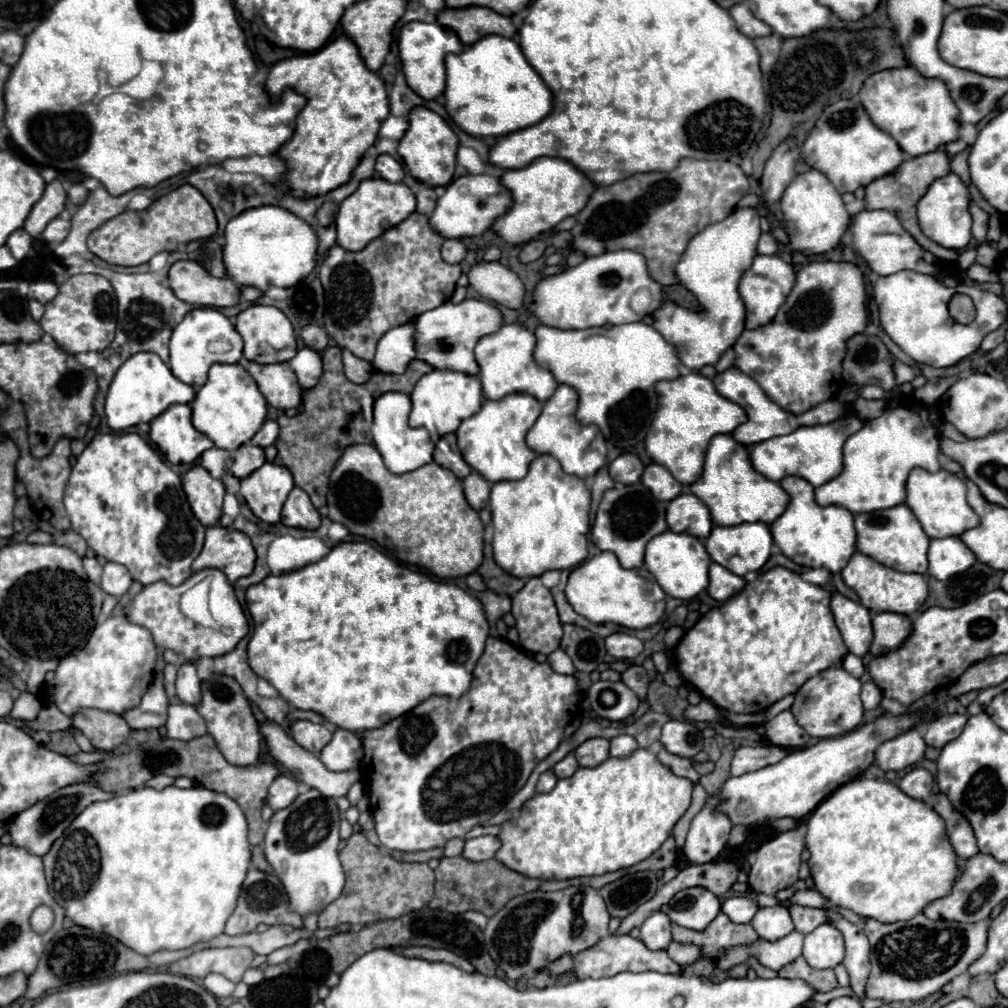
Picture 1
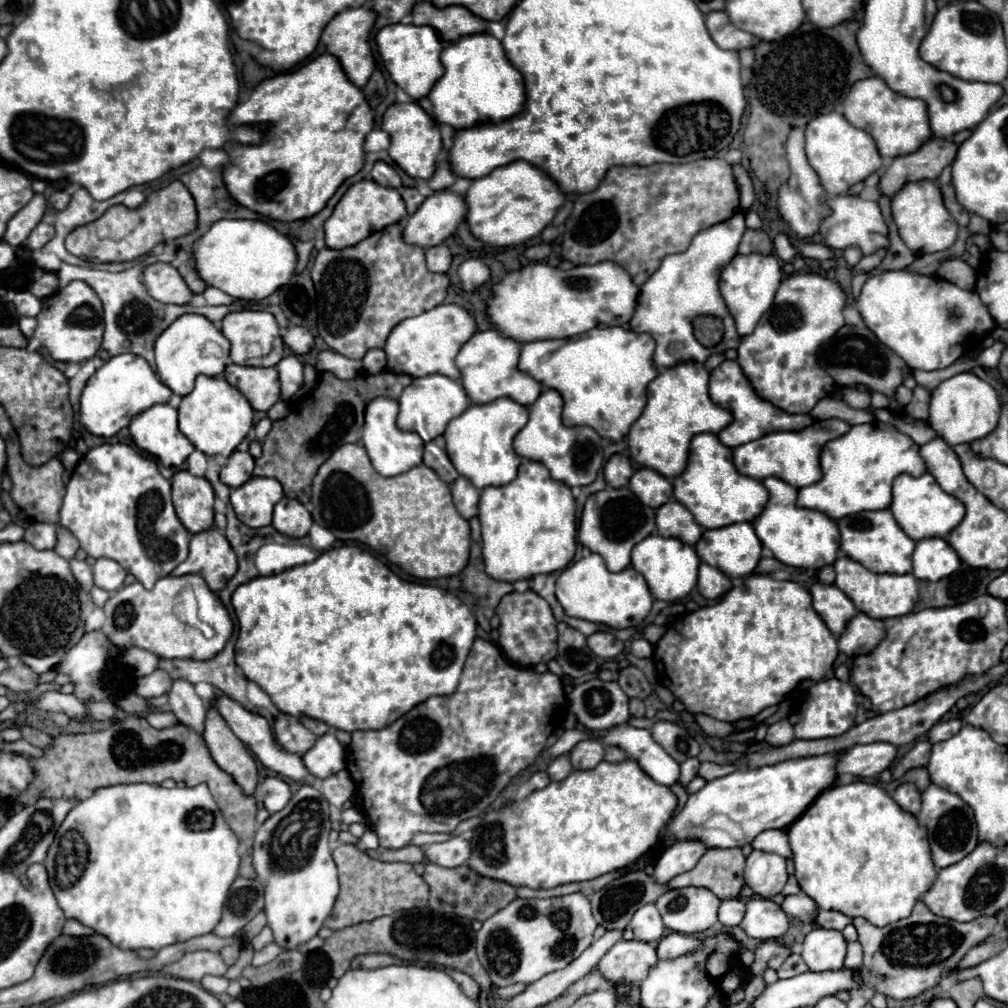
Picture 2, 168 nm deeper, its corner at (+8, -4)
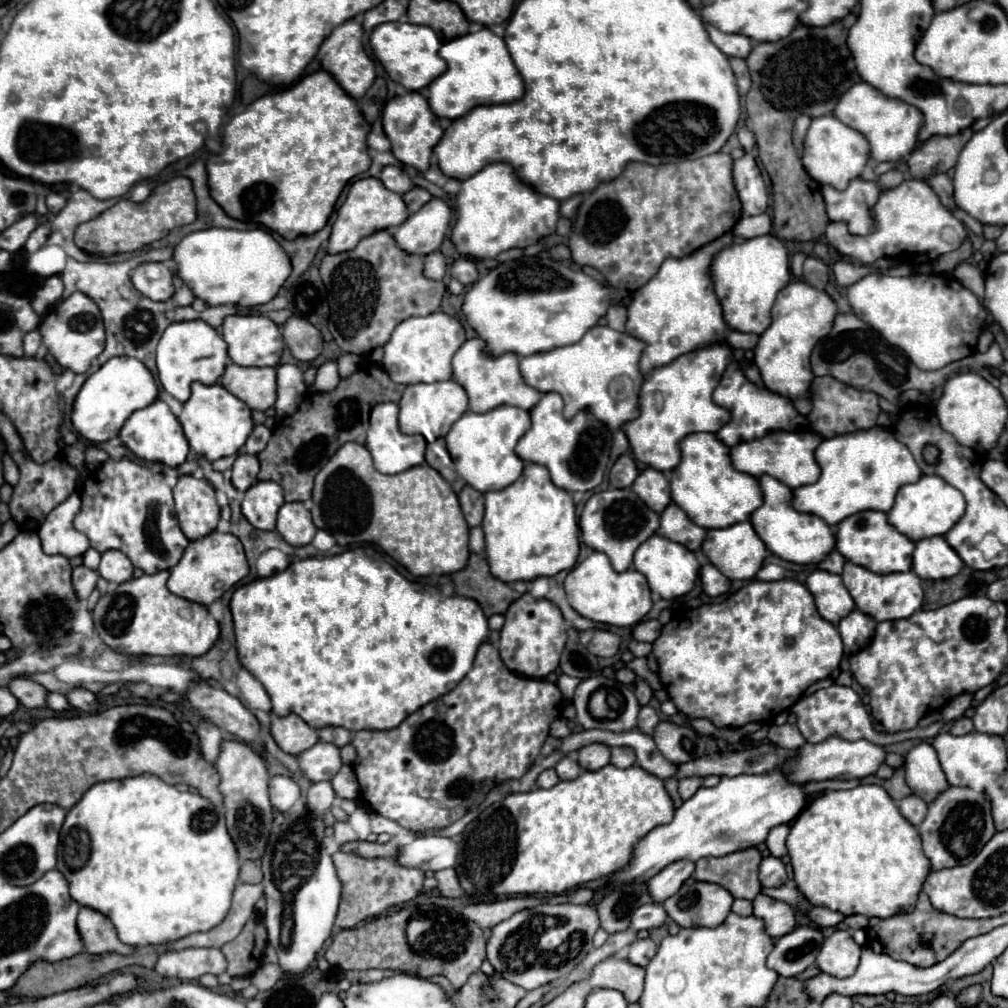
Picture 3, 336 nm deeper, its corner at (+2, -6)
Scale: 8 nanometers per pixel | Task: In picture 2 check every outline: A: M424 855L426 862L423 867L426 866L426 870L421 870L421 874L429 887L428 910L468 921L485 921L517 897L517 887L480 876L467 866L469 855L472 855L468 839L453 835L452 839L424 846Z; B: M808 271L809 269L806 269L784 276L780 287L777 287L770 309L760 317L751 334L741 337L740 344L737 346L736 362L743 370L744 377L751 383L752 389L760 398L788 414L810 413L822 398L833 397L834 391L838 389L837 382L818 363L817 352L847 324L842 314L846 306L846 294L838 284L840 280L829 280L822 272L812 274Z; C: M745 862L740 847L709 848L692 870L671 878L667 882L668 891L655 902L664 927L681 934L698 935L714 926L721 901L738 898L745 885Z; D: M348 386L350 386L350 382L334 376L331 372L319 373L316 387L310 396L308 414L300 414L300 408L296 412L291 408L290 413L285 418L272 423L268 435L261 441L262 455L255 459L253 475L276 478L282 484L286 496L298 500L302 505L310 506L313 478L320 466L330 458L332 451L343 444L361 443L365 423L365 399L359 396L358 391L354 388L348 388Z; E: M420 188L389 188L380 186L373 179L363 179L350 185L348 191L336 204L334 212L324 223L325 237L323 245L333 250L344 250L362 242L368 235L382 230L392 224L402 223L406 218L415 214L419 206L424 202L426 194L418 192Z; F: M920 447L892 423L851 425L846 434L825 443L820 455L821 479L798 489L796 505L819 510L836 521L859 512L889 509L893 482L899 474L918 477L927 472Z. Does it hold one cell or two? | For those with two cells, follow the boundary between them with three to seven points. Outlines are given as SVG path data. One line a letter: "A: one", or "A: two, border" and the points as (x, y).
A: two, border (426, 861), (433, 861), (437, 865), (444, 865), (446, 867), (466, 865)
B: one
C: two, border (669, 889), (684, 886), (705, 887), (720, 901)
D: one
E: two, border (399, 189), (398, 193), (406, 206), (407, 217)
F: one

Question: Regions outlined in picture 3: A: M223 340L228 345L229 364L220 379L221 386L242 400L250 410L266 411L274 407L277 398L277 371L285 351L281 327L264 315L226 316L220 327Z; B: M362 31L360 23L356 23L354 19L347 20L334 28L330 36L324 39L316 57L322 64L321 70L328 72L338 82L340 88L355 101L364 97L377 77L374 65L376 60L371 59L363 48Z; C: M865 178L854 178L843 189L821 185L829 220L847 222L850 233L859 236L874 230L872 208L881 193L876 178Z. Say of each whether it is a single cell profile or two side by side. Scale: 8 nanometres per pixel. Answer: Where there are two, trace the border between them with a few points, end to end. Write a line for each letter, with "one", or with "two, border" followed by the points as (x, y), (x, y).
A: two, border (230, 362), (245, 366), (275, 367)
B: one
C: one

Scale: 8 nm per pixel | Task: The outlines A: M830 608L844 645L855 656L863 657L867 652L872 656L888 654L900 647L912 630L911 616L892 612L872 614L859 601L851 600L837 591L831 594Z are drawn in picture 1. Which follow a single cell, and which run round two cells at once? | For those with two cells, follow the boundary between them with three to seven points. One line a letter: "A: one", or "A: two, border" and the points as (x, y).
A: two, border (872, 614), (870, 617), (872, 636), (868, 646), (869, 651)

